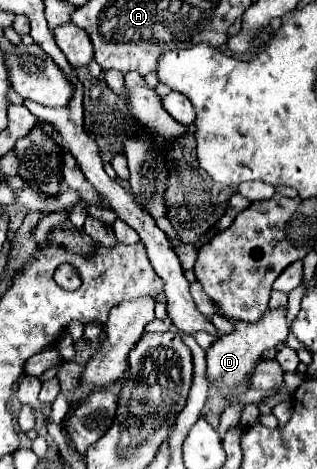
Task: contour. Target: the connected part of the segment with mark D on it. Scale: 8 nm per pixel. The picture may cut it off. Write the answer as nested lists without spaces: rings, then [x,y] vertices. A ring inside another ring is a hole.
[[[285,309],[267,311],[263,321],[259,321],[255,325],[235,325],[233,333],[221,335],[205,351],[205,359],[207,359],[205,375],[207,375],[207,379],[211,379],[211,385],[215,385],[215,387],[231,387],[231,385],[245,383],[255,361],[261,359],[263,351],[277,347],[279,343],[285,341],[287,335],[289,335],[289,329],[287,329],[287,321],[285,321]]]

